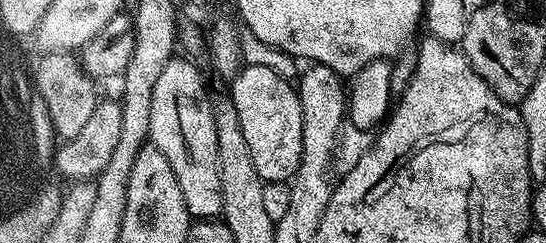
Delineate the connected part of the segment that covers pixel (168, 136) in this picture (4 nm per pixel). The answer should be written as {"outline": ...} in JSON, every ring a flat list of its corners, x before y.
{"outline":[[172,56,165,64,165,68,161,68,161,76,157,76,157,84,153,84,153,104,149,108,149,142,155,149,161,152,161,156,165,156,165,160,169,160,169,168,173,168,173,176,177,176,177,184,181,188,181,196,185,200,185,208,187,213,195,220,215,220,222,215,223,201,221,200,221,172,217,164,217,128,213,125,213,114,211,112,211,103,208,95,203,95,199,89,203,86,203,78,199,75,199,70,195,66,190,66,185,59,180,56]]}

